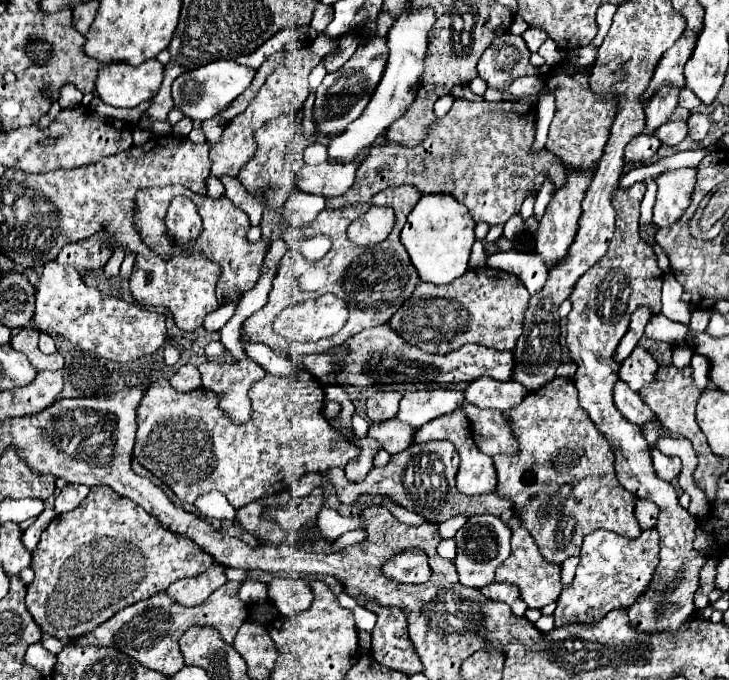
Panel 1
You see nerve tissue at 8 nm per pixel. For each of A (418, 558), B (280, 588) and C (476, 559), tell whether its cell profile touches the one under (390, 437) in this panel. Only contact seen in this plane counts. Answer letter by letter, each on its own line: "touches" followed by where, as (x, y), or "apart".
A: apart
B: apart
C: apart

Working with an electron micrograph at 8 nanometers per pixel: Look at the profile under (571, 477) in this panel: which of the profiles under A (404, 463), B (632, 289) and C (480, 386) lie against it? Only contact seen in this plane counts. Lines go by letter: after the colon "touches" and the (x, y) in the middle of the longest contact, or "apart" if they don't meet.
A: touches (504, 499)
B: touches (604, 437)
C: touches (520, 402)

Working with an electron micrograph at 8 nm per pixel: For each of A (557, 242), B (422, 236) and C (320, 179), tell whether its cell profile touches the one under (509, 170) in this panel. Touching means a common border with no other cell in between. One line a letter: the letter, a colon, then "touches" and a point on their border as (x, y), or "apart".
A: touches (564, 178)
B: touches (456, 199)
C: touches (347, 189)

